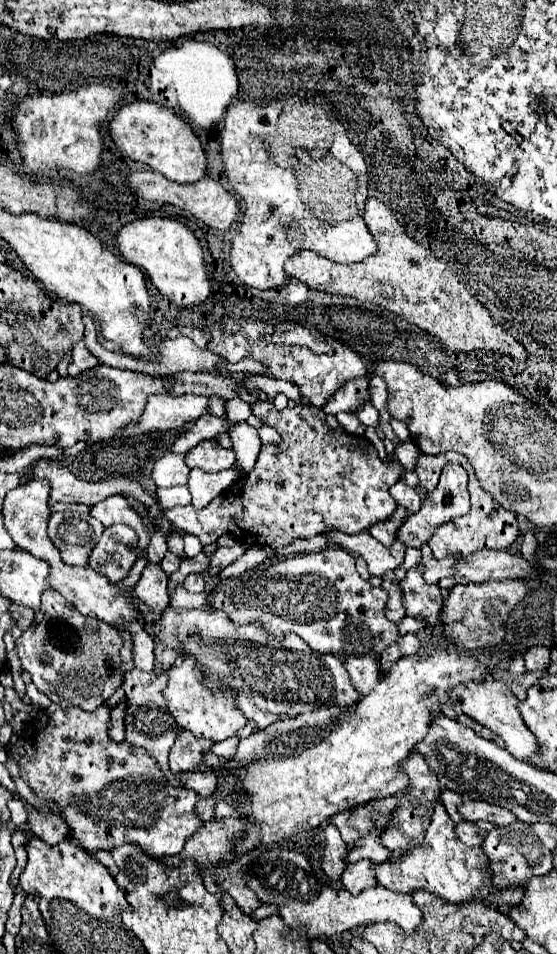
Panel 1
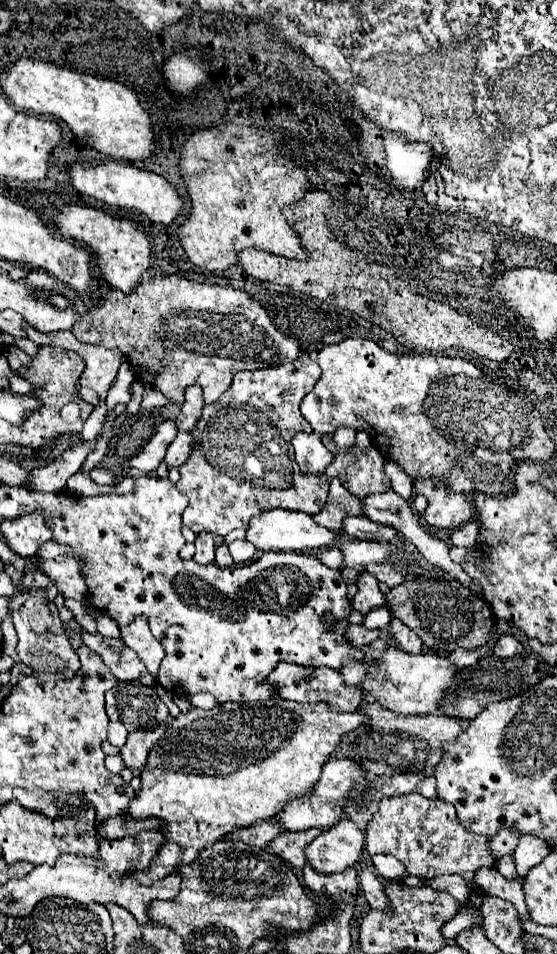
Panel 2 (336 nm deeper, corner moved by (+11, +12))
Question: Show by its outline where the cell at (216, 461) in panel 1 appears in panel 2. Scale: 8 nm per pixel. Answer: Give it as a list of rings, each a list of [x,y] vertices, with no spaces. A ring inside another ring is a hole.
[[[179,432],[167,448],[165,464],[169,468],[179,468],[189,458],[189,454],[191,454],[191,434],[189,432]]]

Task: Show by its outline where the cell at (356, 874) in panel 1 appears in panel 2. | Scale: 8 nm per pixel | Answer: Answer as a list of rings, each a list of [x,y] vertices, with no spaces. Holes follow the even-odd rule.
[[[363,868],[359,872],[359,886],[371,908],[381,908],[381,910],[389,908],[389,898],[385,896],[385,888],[371,870]]]

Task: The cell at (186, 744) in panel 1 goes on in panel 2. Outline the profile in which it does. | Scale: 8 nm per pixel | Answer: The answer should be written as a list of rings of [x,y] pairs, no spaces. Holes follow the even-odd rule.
[[[159,726],[159,728],[151,730],[151,732],[139,732],[139,730],[131,732],[127,736],[125,746],[119,752],[121,758],[123,758],[125,768],[131,768],[131,770],[143,768],[153,742],[157,742],[163,736],[163,730],[165,730],[165,726]]]

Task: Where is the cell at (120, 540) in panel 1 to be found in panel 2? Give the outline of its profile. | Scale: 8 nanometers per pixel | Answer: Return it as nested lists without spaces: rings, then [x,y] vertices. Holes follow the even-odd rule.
[[[49,540],[37,550],[35,558],[43,562],[41,572],[47,574],[63,596],[85,600],[87,584],[81,574],[81,560],[71,552],[69,546]]]

